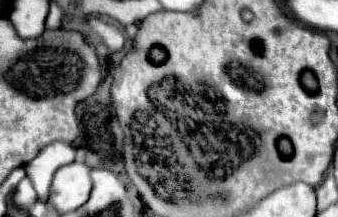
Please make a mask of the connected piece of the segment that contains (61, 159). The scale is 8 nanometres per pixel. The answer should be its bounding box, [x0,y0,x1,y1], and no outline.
[23,141,75,201]

